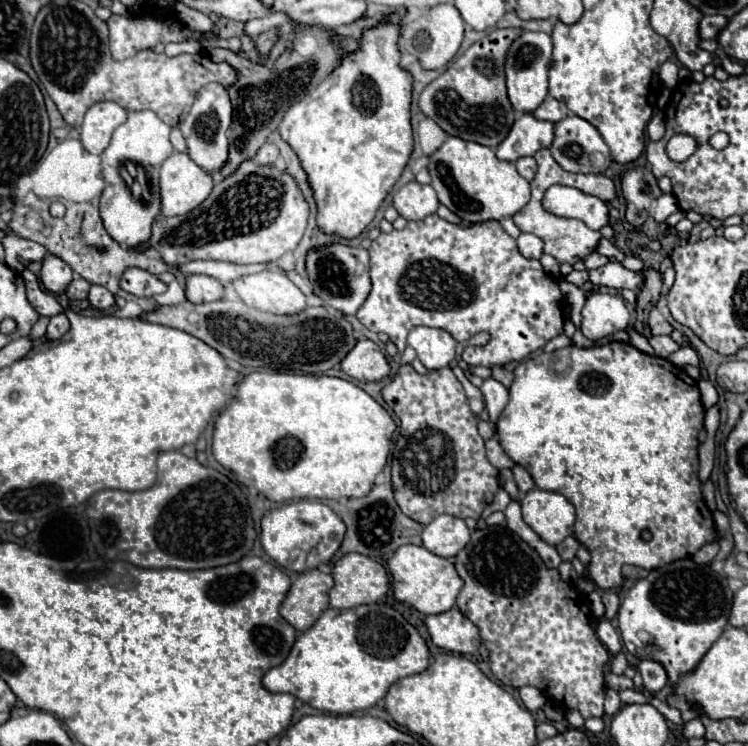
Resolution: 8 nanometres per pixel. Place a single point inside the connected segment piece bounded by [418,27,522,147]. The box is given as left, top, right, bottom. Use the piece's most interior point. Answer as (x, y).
(469, 100)

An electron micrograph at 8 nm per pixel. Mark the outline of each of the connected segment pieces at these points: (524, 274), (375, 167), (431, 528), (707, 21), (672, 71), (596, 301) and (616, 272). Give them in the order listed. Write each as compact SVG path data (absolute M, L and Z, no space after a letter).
M430 215L422 221L408 221L402 231L394 229L390 233L380 233L368 251L372 291L366 303L358 309L356 317L370 331L386 333L390 341L396 343L400 353L406 347L406 335L418 325L444 329L456 341L468 341L472 335L488 331L490 341L484 347L466 347L462 353L462 359L468 365L484 367L522 361L562 333L564 297L560 293L558 281L542 269L538 259L522 257L516 241L500 227L498 221L458 227L440 219L438 215Z
M402 7L384 15L376 27L364 29L360 49L356 49L356 53L348 53L348 57L344 57L344 61L340 61L340 65L312 93L288 109L280 123L282 139L296 151L308 173L318 203L318 225L324 233L338 233L344 239L358 237L400 179L414 149L410 127L412 75L400 67L398 43L404 17L406 9Z
M438 515L422 533L422 545L440 557L454 557L470 541L470 529L464 519L452 515Z
M706 15L706 17L700 21L700 37L702 37L702 39L716 39L718 33L726 27L726 23L728 23L726 17Z
M666 61L662 67L660 67L660 79L664 81L664 85L668 89L674 89L678 85L678 65L672 63L672 61Z
M592 293L582 311L582 333L596 341L622 331L630 325L630 311L622 297L608 293Z
M610 261L604 267L590 269L588 277L590 277L590 283L594 283L594 285L606 285L606 287L616 287L616 289L632 289L632 291L638 291L644 283L640 273L628 271L618 261Z

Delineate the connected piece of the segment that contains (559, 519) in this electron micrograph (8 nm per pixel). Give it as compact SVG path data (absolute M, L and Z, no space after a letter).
M530 489L522 497L522 517L524 521L550 545L558 545L568 535L576 521L574 505L560 493Z

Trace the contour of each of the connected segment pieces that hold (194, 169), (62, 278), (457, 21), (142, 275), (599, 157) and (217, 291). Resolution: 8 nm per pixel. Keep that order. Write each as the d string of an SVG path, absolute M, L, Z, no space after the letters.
M172 153L160 169L162 213L166 217L184 215L196 209L214 189L210 173L200 169L188 153Z
M46 255L42 261L42 271L40 271L40 281L50 293L64 291L68 283L72 281L72 269L68 263L60 261L56 255Z
M440 3L432 7L428 13L424 13L422 17L410 21L402 29L406 51L416 55L424 69L442 69L458 53L462 45L462 37L464 37L464 19L460 17L454 3Z
M138 267L124 271L120 287L138 297L154 297L168 289L168 285L162 283L156 275L144 271L144 269L138 269Z
M568 115L554 125L550 151L564 171L604 173L610 167L610 149L602 135L578 115Z
M208 275L186 277L186 299L192 303L206 303L224 297L224 287L218 279Z

